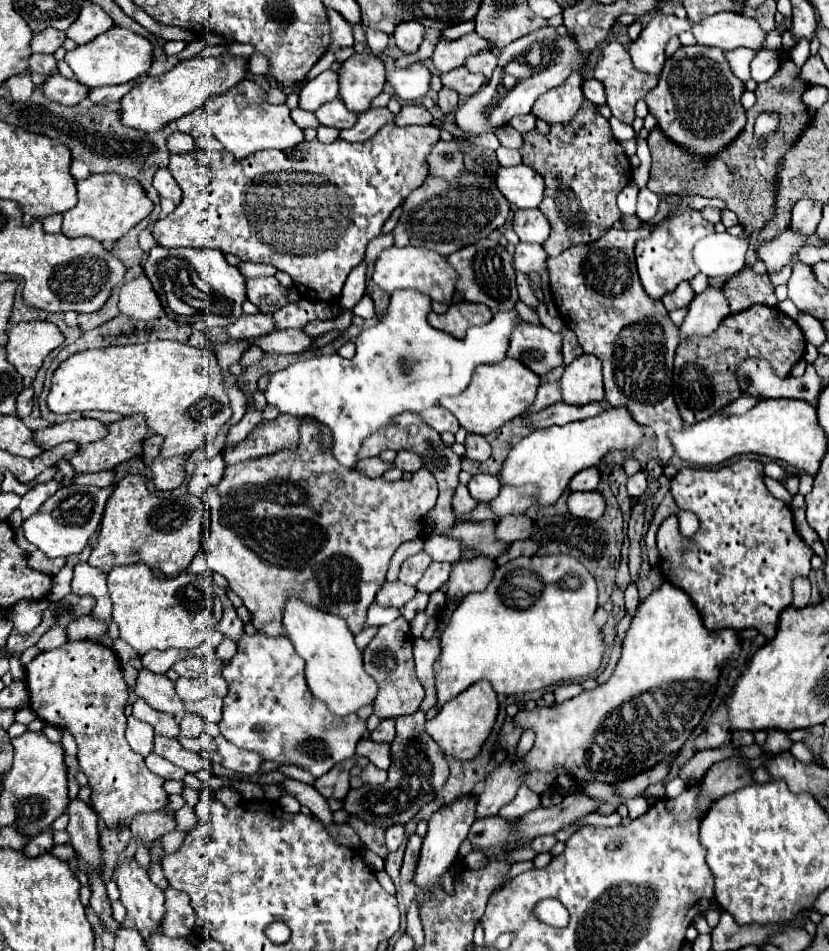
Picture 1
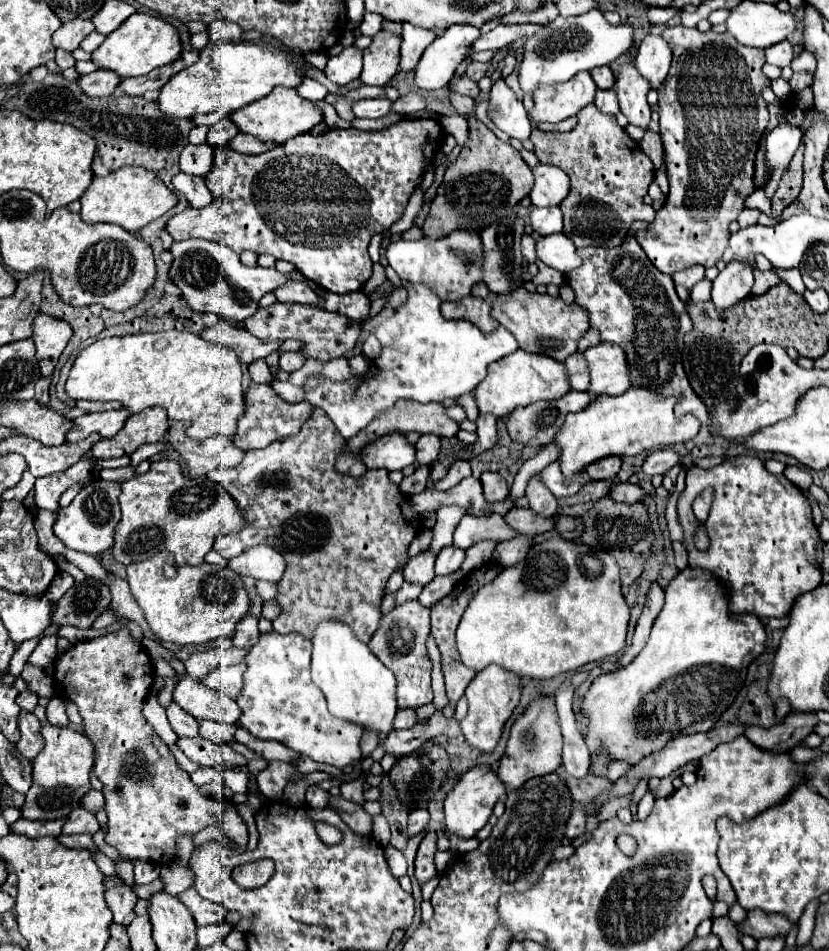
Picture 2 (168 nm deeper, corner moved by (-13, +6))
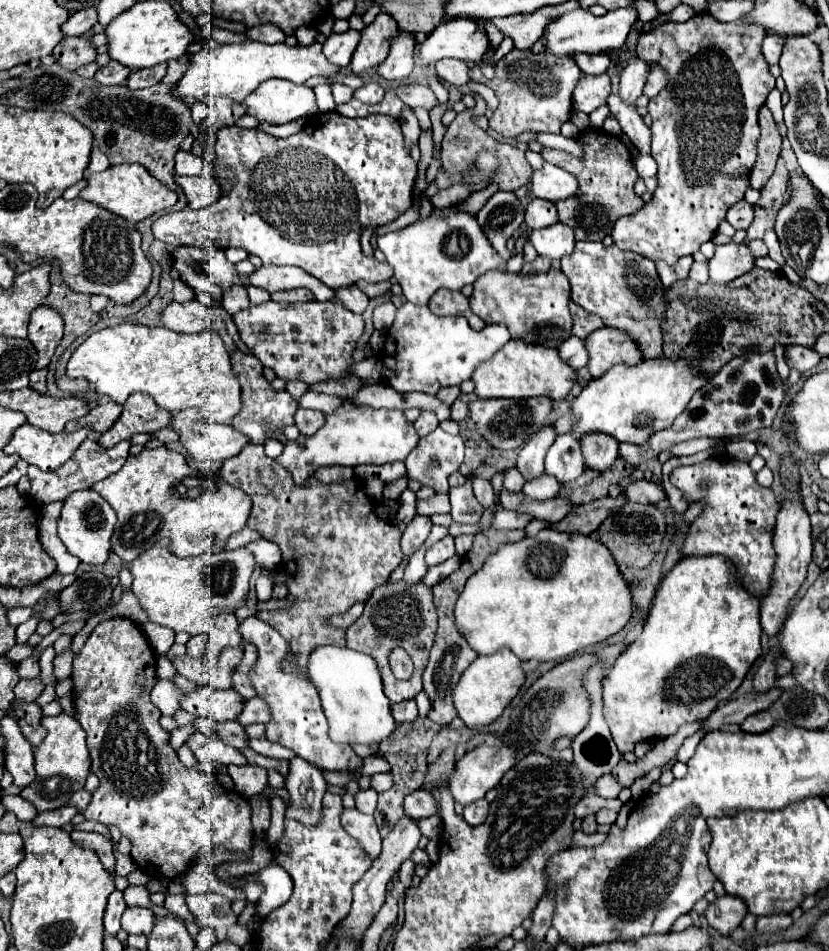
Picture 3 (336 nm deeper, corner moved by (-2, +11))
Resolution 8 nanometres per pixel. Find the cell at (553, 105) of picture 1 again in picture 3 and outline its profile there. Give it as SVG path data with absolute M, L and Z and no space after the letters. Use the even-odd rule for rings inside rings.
M512 50L508 52L496 66L496 78L486 82L492 90L496 90L500 106L494 110L494 116L490 118L490 128L502 134L504 138L514 138L522 132L560 132L560 126L570 118L572 112L572 92L582 76L580 68L576 66L574 58L564 58L556 62L556 58L548 58L548 54L532 54L530 50Z

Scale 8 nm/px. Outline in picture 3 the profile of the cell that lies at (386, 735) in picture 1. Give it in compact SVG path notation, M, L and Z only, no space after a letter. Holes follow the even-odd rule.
M404 700L404 702L398 702L398 704L392 704L392 716L394 716L396 724L416 720L418 718L416 702L414 700Z

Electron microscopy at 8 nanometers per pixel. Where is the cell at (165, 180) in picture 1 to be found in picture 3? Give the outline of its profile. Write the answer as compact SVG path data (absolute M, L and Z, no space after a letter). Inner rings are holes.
M174 176L174 182L182 188L188 206L192 210L200 210L216 202L220 198L220 186L216 184L214 178L204 178L204 176Z

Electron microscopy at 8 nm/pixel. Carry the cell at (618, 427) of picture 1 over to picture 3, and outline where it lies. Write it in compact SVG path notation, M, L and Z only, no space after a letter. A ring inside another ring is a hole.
M684 360L640 362L632 368L614 366L604 378L592 380L572 402L570 414L576 416L572 436L580 440L584 434L602 432L618 442L644 444L654 432L672 426L676 416L684 412L694 392L706 382L702 374L694 374Z

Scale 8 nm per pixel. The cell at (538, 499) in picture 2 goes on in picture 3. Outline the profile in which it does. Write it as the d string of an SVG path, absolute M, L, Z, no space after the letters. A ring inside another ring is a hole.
M546 426L524 444L516 460L516 468L524 476L524 480L536 480L544 474L544 456L552 446L554 438L556 438L554 428Z

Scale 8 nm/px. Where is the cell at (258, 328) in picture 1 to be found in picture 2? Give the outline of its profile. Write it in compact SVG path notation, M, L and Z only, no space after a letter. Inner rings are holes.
M275 303L267 309L257 309L255 315L245 319L245 327L251 335L263 341L273 341L273 339L303 341L303 347L299 349L299 353L305 355L307 359L319 359L319 361L345 357L355 347L361 333L361 325L357 321L347 319L345 315L329 313L319 307L299 305L299 303Z

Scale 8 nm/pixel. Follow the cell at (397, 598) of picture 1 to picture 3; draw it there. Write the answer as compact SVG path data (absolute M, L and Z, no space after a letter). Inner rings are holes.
M414 516L414 520L408 524L408 528L402 534L402 552L406 558L410 558L426 542L430 528L432 528L430 518Z

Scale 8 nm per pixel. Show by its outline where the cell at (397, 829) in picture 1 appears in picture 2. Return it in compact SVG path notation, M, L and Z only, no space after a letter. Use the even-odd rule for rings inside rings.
M415 809L415 811L411 811L409 813L409 825L407 825L409 837L421 833L427 827L427 823L429 823L429 811L427 809Z

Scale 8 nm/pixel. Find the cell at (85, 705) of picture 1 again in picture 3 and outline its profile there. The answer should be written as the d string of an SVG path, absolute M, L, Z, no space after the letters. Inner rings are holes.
M126 618L100 622L72 662L72 698L78 708L76 720L86 730L92 772L100 780L84 816L102 824L114 824L122 836L132 842L132 858L144 874L152 878L174 878L186 872L192 860L212 854L216 846L224 846L228 852L250 854L250 804L238 792L222 788L214 776L184 768L168 744L170 734L158 724L160 710L150 702L154 680L156 654L150 650L140 628Z

